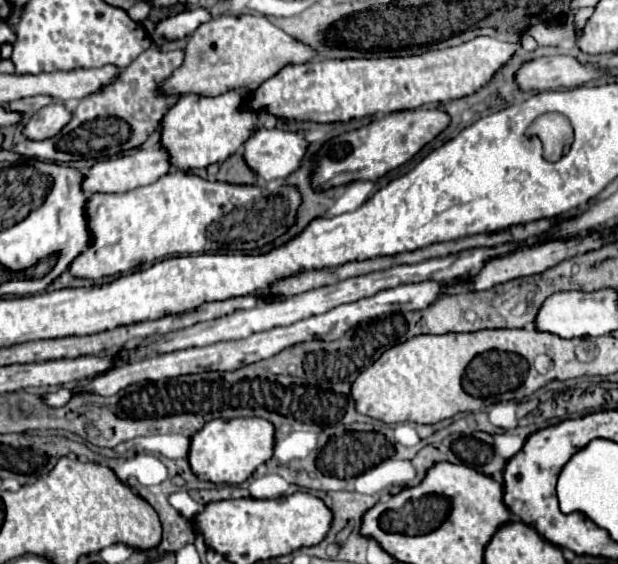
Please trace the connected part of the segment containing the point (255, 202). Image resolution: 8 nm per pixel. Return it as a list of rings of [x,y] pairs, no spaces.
[[[173,170],[149,186],[139,186],[127,194],[91,194],[87,202],[89,228],[93,232],[93,244],[81,256],[75,258],[69,272],[79,278],[107,278],[115,274],[127,274],[139,270],[141,266],[155,264],[157,260],[183,256],[183,254],[205,254],[205,252],[255,252],[267,244],[273,244],[289,226],[295,224],[303,196],[297,186],[277,186],[275,190],[229,184],[229,182],[209,182],[197,174],[183,170]]]

